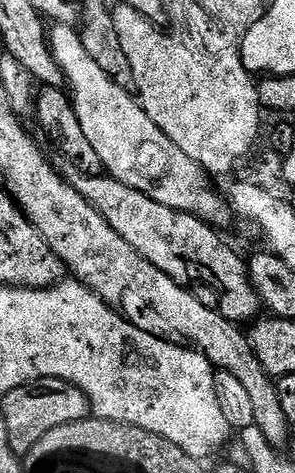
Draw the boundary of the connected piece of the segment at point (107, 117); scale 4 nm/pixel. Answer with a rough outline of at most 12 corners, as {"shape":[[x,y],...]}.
{"shape":[[48,31],[85,144],[109,178],[211,225],[207,172],[84,49]]}

